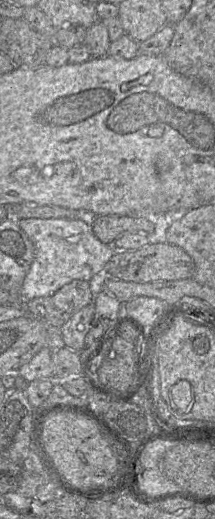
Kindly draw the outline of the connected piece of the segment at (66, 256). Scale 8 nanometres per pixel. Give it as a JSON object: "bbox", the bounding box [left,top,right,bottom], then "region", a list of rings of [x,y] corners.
{"bbox":[17,218,113,299],"region":[[[26,218],[17,220],[34,245],[34,260],[21,287],[21,299],[52,297],[73,280],[90,281],[105,271],[113,256],[113,245],[102,243],[94,234],[90,218]]]}

